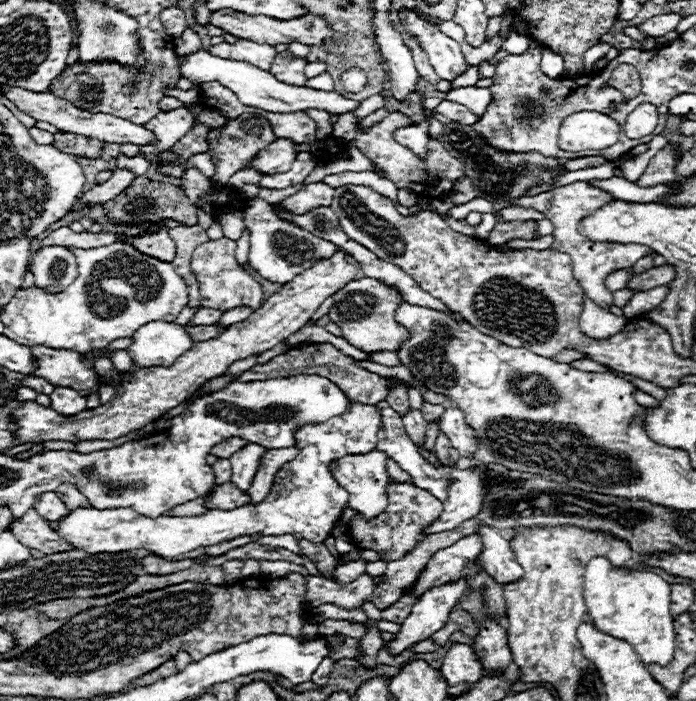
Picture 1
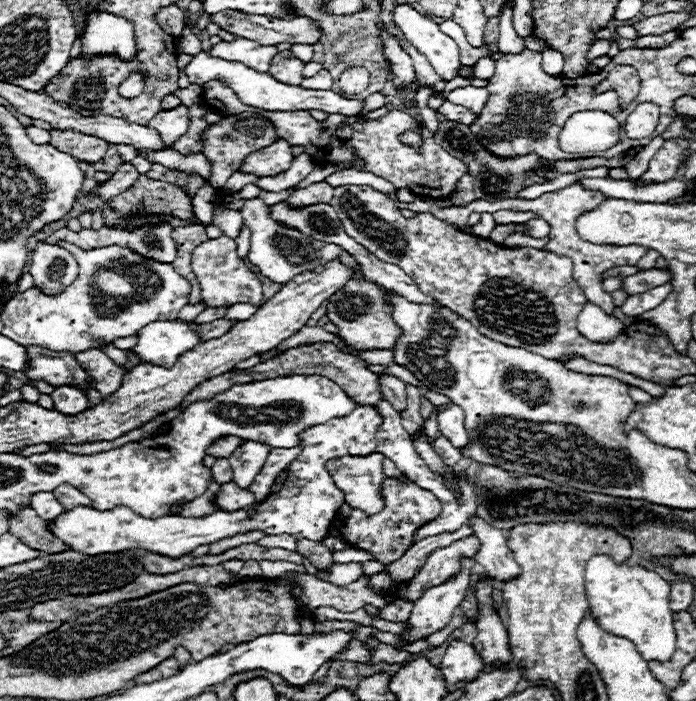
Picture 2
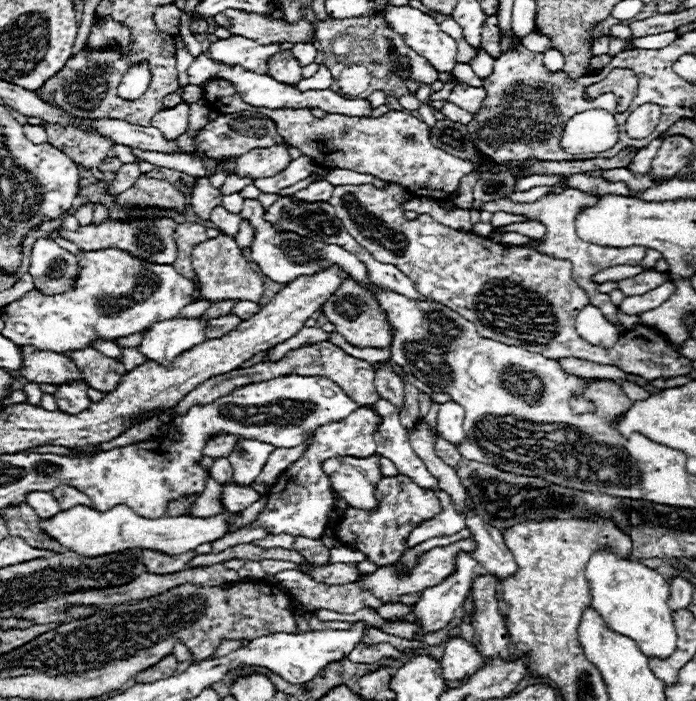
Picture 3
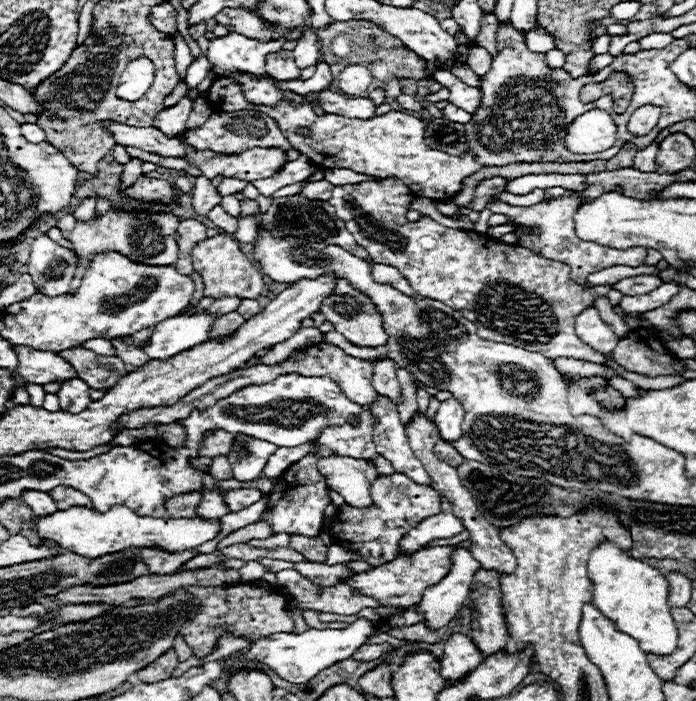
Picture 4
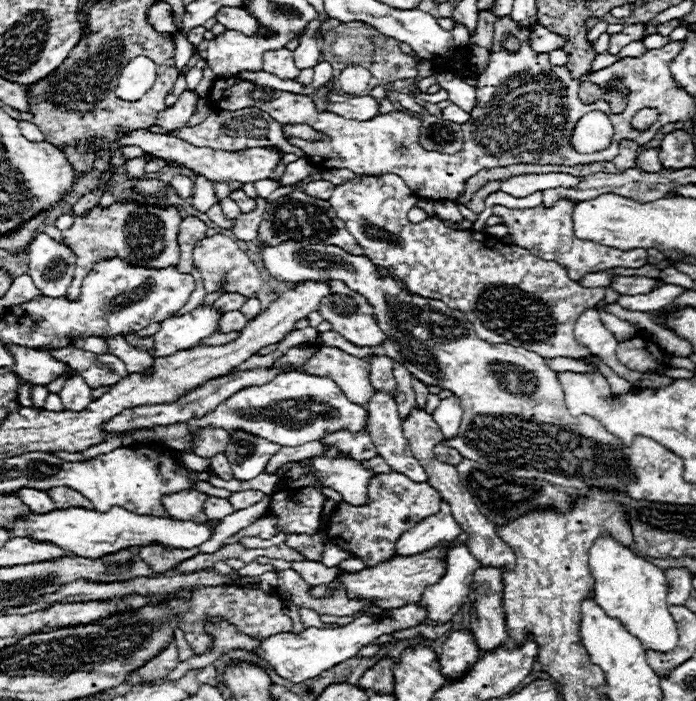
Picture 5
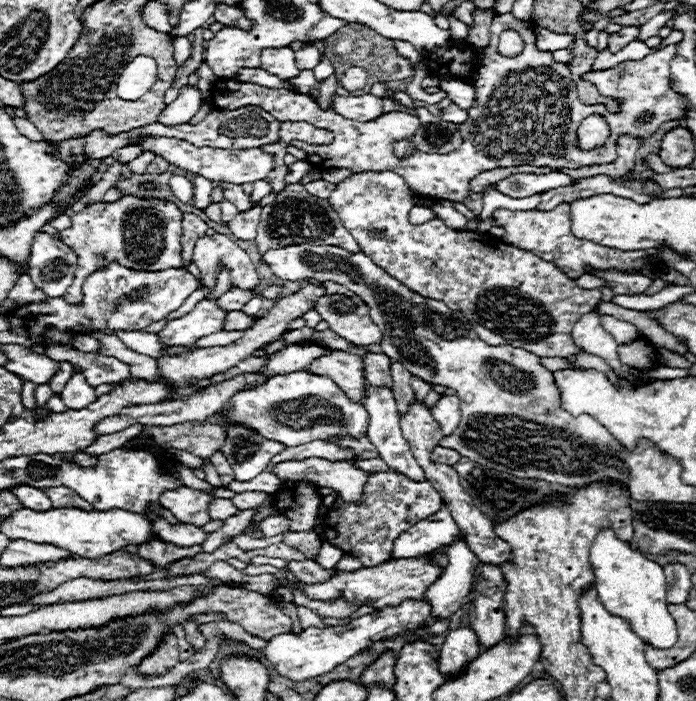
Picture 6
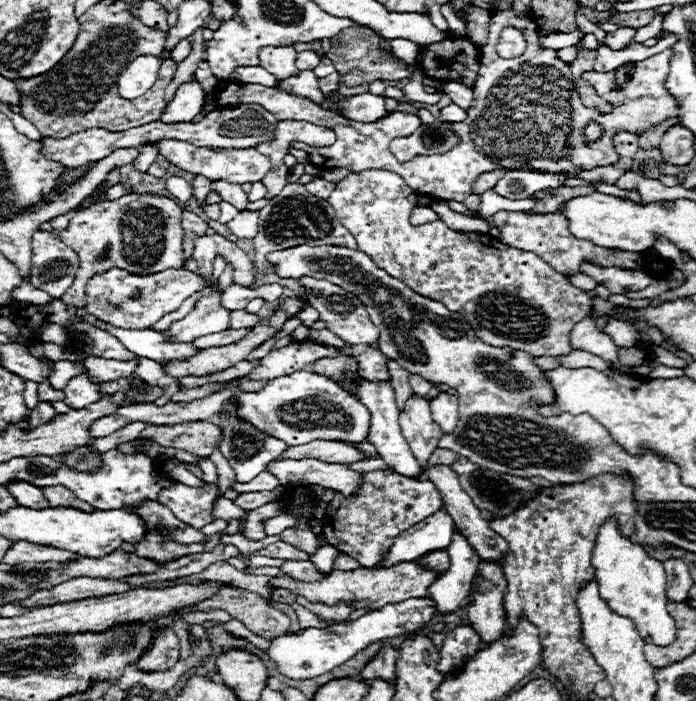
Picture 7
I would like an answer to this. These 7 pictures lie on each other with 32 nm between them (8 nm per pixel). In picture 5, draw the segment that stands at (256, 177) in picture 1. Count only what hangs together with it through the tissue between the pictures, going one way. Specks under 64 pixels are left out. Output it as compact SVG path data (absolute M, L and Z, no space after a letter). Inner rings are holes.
M218 182L214 186L214 192L218 196L218 200L222 200L224 196L228 196L230 192L234 192L234 190L242 188L242 186L244 186L244 182Z

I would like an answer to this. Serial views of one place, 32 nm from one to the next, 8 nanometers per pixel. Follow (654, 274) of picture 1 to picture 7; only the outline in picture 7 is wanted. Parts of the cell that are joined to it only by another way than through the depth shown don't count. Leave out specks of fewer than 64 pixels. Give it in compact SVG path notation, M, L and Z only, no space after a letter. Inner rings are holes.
M582 264L582 274L588 274L600 280L612 294L624 292L638 292L650 286L652 278L646 276L642 270L620 270L620 268L600 268L594 264Z

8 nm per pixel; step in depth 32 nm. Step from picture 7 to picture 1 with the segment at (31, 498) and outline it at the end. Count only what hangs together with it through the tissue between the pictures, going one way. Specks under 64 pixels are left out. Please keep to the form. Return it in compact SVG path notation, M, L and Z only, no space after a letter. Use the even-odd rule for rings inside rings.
M44 494L38 498L38 502L34 504L34 508L38 510L38 514L42 514L42 518L46 518L48 522L60 522L62 518L66 518L70 514L70 510L66 508L66 504L54 494Z

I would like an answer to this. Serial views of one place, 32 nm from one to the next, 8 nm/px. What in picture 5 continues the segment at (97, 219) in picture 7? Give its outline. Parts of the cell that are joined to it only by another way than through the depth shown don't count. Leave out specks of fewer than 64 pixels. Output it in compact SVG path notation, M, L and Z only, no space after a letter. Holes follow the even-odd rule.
M136 202L112 204L106 210L100 210L96 206L86 218L74 216L74 226L62 232L64 240L78 256L78 272L74 274L74 282L68 290L68 298L78 298L82 278L92 270L96 260L106 256L120 256L126 258L130 264L140 264L150 268L176 266L180 258L180 248L176 240L178 226L180 226L180 214L176 212L174 206L168 208L156 204L138 206Z

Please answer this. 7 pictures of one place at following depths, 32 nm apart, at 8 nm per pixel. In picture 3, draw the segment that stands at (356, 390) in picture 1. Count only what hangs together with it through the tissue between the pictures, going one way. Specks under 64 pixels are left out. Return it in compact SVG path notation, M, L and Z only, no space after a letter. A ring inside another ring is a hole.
M318 342L318 344L310 344L310 346L302 346L302 348L290 350L278 362L260 362L260 364L256 364L252 368L238 368L238 370L232 370L228 374L214 376L214 378L202 382L190 394L186 394L186 398L182 398L178 402L178 406L174 406L172 410L166 410L166 412L158 412L156 416L160 416L164 422L170 422L170 418L168 418L170 412L174 412L176 416L182 416L182 414L186 414L186 410L190 406L194 406L198 402L212 402L214 398L234 390L234 386L244 386L244 384L250 384L250 382L270 380L270 378L282 376L282 374L306 374L306 376L308 374L322 374L322 376L338 382L338 386L344 390L344 394L348 394L348 398L352 398L360 406L372 406L372 402L378 402L378 398L380 398L380 394L376 392L376 386L374 386L374 370L372 370L372 366L368 362L358 360L358 358L346 354L344 350L334 346L332 342Z

